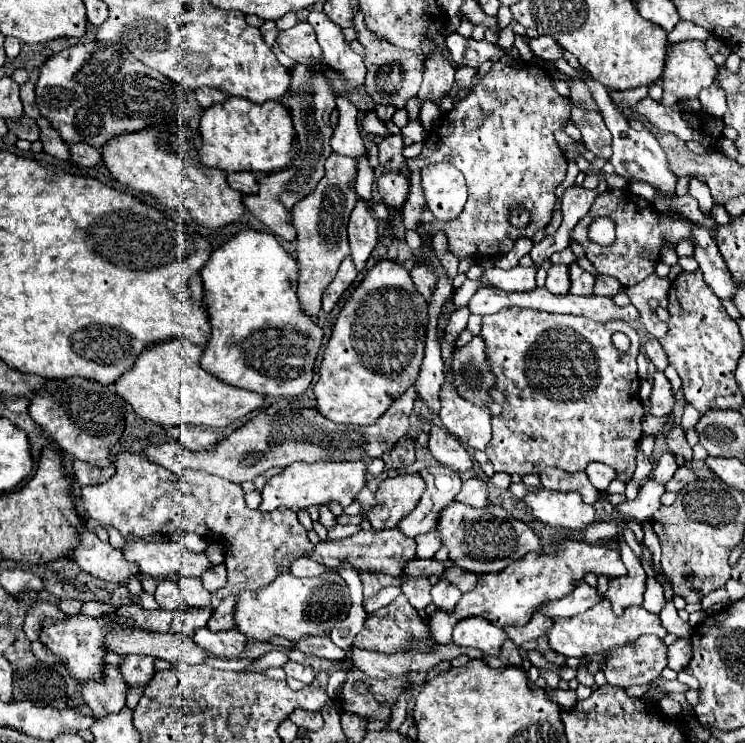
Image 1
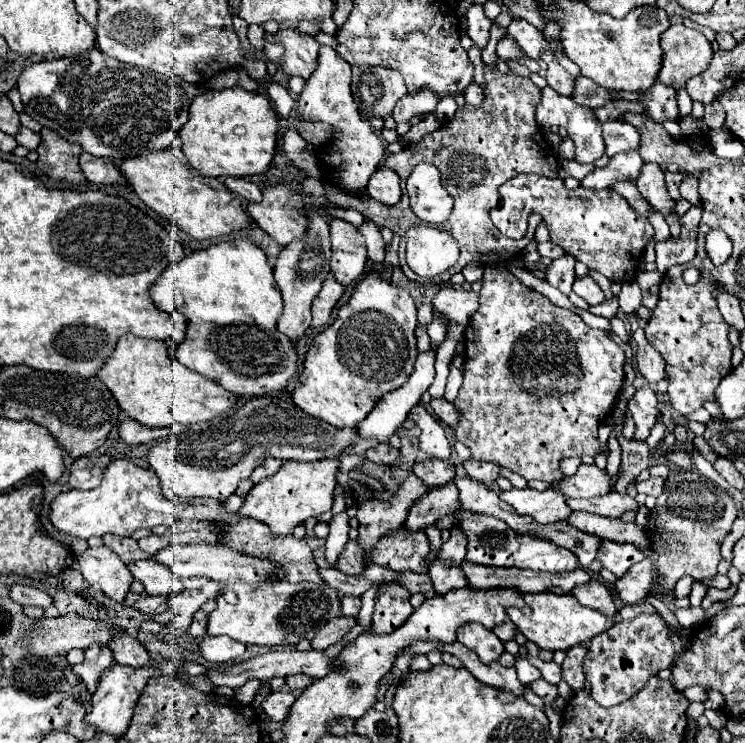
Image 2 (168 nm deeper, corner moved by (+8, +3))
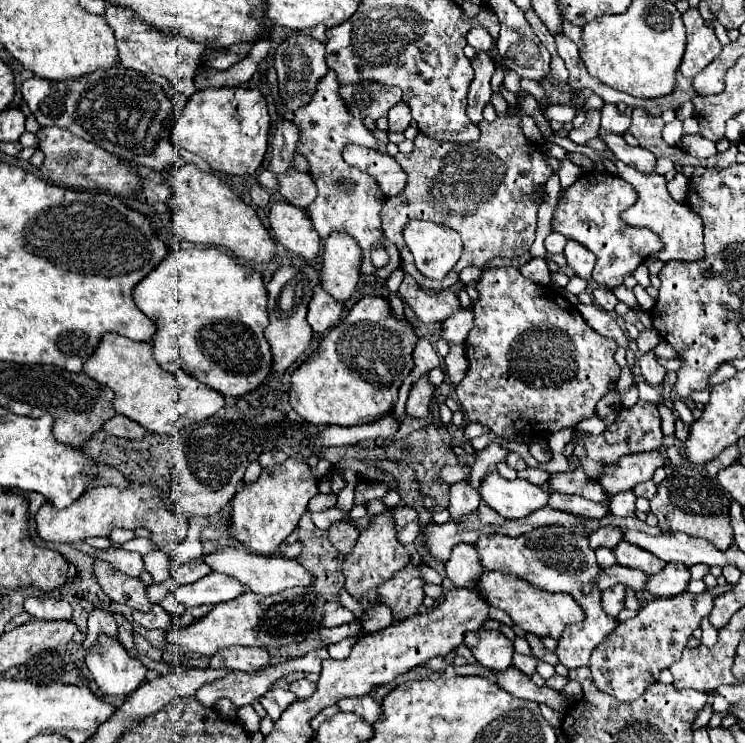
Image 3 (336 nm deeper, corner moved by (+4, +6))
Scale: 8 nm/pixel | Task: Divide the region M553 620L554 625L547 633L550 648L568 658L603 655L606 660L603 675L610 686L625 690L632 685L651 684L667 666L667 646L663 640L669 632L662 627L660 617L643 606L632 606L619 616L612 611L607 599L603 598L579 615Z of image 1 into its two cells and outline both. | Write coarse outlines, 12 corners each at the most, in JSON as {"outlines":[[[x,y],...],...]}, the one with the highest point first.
{"outlines":[[[605,598],[553,620],[550,648],[568,658],[603,655],[642,635],[669,635],[643,606],[619,616]],[[642,635],[606,660],[607,683],[651,684],[667,666],[667,646]]]}

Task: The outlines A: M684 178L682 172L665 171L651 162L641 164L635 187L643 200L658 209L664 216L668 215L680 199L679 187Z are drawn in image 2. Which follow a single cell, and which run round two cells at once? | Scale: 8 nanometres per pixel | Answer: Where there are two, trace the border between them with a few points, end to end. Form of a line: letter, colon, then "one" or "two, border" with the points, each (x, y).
A: two, border (665, 171), (663, 176), (666, 188), (675, 201)

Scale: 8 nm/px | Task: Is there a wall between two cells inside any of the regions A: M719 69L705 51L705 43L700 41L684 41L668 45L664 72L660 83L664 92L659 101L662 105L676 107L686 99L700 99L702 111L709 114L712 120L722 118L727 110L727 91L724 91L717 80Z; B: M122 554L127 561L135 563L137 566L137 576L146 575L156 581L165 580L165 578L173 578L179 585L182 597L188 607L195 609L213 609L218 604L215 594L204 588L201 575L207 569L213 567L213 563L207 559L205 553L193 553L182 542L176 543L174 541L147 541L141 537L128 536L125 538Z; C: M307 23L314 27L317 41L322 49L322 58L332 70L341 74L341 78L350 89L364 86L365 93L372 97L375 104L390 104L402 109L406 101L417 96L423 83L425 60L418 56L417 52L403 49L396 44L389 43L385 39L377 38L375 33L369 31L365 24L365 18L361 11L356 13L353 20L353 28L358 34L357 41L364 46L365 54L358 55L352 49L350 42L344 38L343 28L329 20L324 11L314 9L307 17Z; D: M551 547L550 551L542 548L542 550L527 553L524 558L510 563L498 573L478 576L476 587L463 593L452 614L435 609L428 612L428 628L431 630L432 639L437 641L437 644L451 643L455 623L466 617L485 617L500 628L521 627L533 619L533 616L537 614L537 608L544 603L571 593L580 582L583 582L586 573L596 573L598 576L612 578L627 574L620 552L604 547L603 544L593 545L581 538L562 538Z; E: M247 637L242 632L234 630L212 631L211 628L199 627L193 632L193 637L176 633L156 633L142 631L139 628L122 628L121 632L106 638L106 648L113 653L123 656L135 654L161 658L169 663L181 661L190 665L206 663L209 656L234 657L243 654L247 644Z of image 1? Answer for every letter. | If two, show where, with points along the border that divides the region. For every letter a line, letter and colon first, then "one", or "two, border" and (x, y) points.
A: two, border (715, 78), (709, 86), (697, 95), (698, 97)
B: two, border (200, 577), (179, 575), (173, 578)
C: two, border (363, 56), (366, 68), (364, 85)
D: one
E: two, border (191, 637), (200, 645), (209, 655)

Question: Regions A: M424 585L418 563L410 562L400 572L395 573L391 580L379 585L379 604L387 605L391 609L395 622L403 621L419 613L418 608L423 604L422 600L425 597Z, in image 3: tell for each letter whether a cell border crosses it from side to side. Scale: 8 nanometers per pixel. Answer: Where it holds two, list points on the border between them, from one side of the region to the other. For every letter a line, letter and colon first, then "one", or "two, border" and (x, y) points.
A: one

